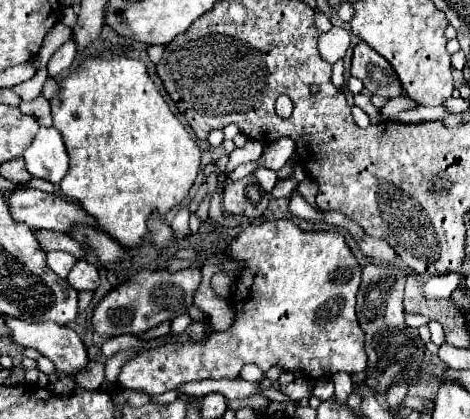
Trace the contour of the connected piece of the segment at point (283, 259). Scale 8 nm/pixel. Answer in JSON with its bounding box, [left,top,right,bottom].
[119,221,367,395]

